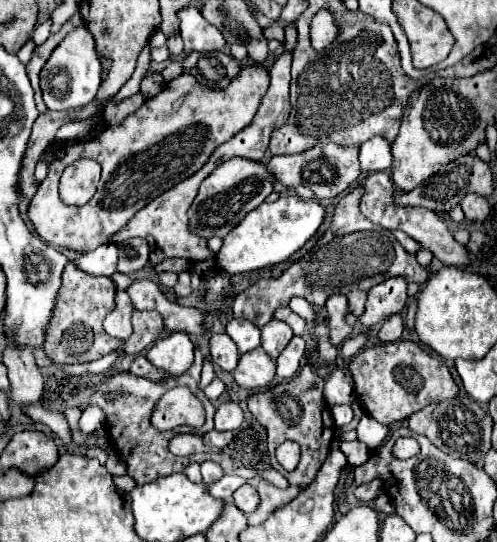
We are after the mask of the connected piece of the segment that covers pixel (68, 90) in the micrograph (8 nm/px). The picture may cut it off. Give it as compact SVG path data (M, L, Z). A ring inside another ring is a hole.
M78 25L60 41L60 45L52 51L50 59L40 71L40 87L46 107L54 111L68 111L88 105L96 97L96 91L100 87L100 77L102 77L102 65L94 37L84 25Z

